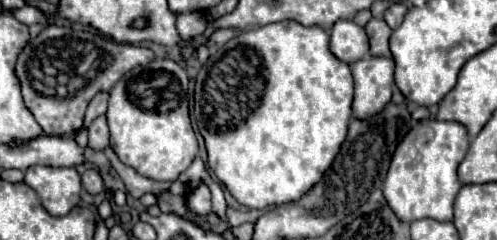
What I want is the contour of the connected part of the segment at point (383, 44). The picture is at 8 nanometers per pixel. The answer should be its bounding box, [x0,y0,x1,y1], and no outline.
[365,18,391,58]

